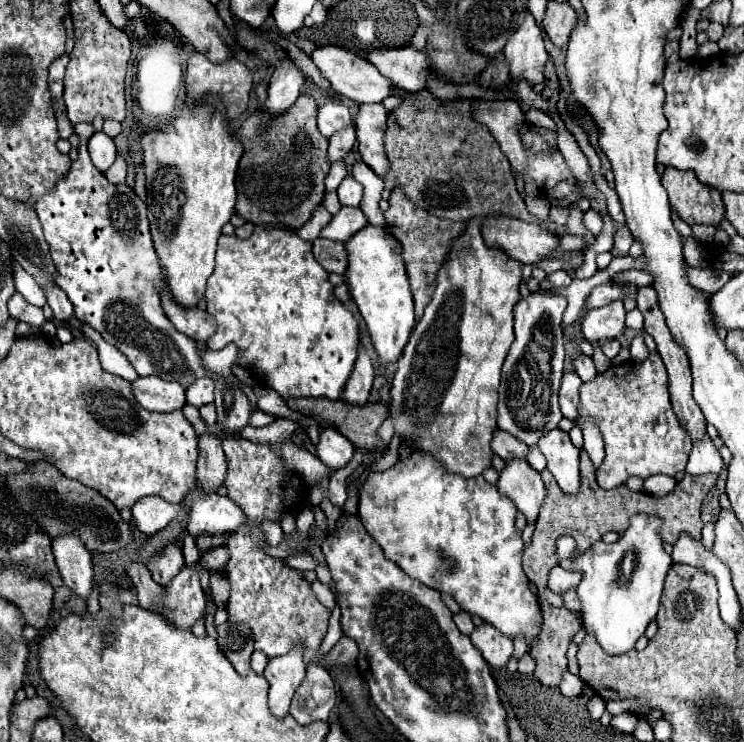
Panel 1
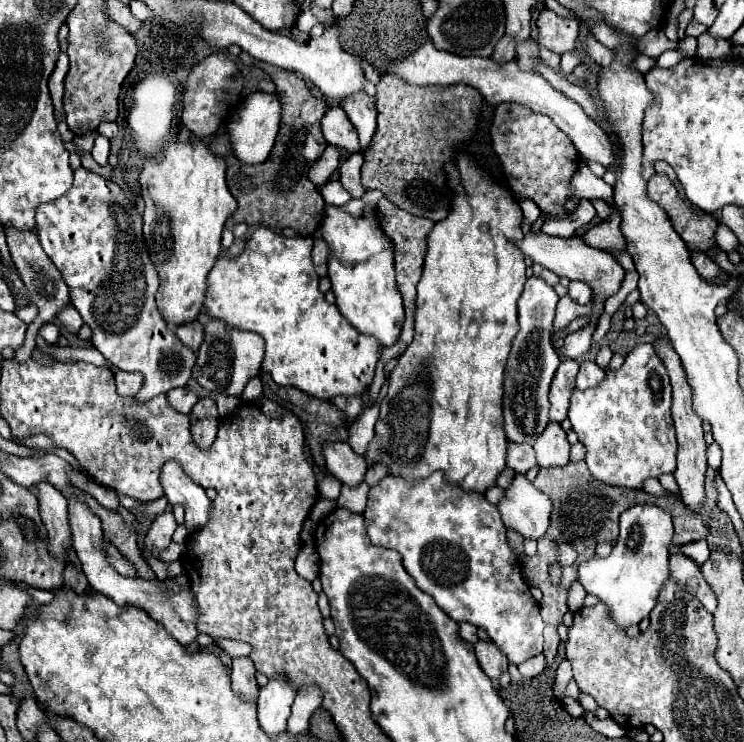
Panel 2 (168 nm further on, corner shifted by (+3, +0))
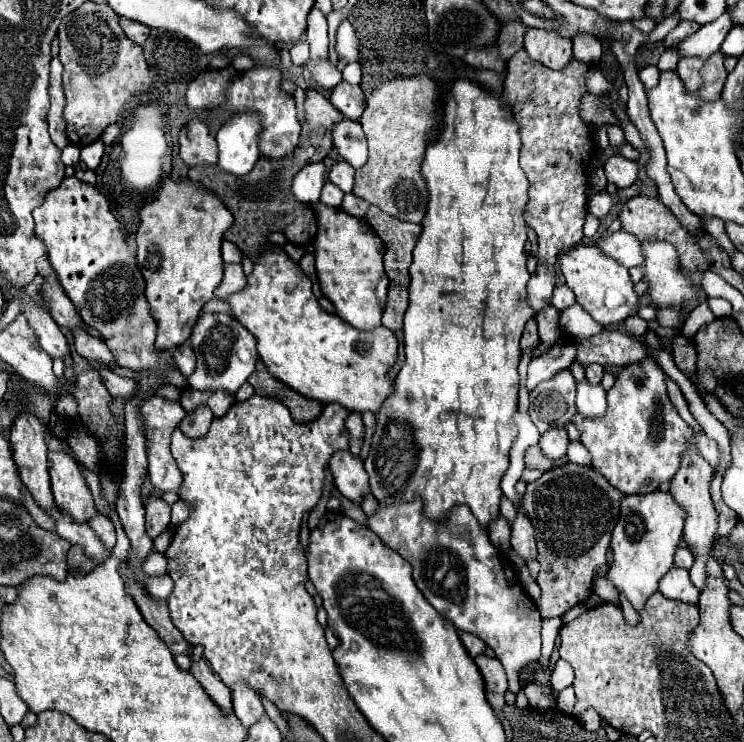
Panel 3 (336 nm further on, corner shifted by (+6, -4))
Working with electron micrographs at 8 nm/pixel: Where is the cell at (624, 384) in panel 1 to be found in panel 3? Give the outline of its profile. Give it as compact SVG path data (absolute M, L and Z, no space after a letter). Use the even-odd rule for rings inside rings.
M646 358L644 362L640 362L640 368L628 366L618 374L616 384L608 392L608 410L602 416L602 420L584 420L578 414L574 414L572 422L580 430L580 442L588 448L592 456L592 466L614 488L618 488L624 494L646 494L656 490L662 482L672 480L680 468L682 456L686 454L689 444L695 444L699 454L712 466L716 466L720 458L718 444L706 434L694 432L676 412L666 392L666 374L652 358Z

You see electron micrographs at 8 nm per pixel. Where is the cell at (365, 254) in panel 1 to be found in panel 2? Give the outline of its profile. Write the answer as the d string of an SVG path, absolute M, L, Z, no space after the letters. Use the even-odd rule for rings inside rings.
M335 206L325 208L325 220L321 230L323 230L323 240L329 244L329 278L331 278L331 290L337 296L337 308L357 330L375 336L381 346L393 346L399 340L405 320L403 298L399 294L393 270L393 242L385 236L377 218L351 218L349 214L341 212Z

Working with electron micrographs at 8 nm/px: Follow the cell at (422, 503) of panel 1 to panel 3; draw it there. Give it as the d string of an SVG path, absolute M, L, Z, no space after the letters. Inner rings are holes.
M420 500L392 508L380 504L378 512L368 516L368 528L412 564L416 586L444 618L452 620L458 630L478 636L496 652L508 674L508 690L518 694L520 670L540 658L540 614L528 594L522 592L516 574L512 592L512 566L494 548L488 532L476 524L468 506L454 508L438 532L440 524L424 520Z

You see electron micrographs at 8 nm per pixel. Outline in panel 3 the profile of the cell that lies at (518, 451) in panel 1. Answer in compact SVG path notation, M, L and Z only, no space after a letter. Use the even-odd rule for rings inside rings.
M536 444L536 446L530 446L530 448L528 448L524 460L526 460L526 468L538 468L538 470L544 470L544 472L546 472L546 470L550 470L550 468L554 468L554 466L564 466L564 464L568 462L568 456L562 456L562 458L558 458L558 460L550 460L550 458L546 458L546 456L542 454L540 446Z

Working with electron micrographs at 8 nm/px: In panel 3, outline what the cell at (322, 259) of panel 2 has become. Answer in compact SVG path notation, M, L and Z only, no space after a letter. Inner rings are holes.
M304 254L302 256L302 260L298 262L300 264L300 268L302 268L302 272L312 280L312 282L316 282L318 278L316 278L316 268L314 268L314 254Z

